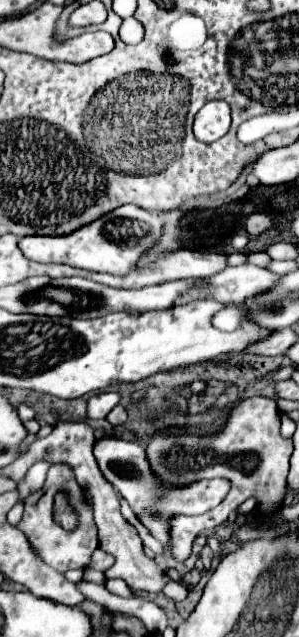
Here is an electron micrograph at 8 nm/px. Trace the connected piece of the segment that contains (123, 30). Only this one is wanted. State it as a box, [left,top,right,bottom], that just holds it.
[119,17,143,44]

